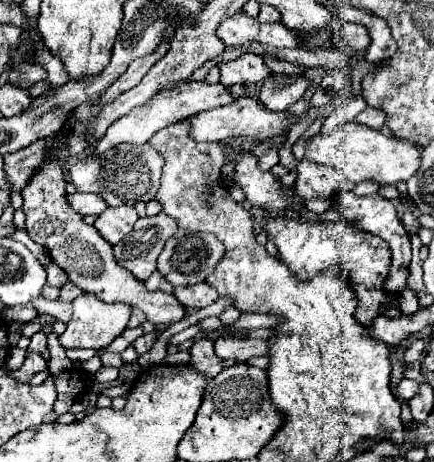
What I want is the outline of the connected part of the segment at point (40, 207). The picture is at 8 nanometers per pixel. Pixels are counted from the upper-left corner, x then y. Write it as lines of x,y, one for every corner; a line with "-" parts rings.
63,132
47,138
49,146
49,158
35,170
27,186
23,188
23,212
27,216
27,232
31,240
47,248
53,262
61,266
69,274
69,282
79,286
81,290
95,294
99,300
113,304
129,304
133,308
139,308
145,312
147,320
155,326
159,324
173,324
179,322
185,316
185,308
177,302
173,294
165,292
149,292
141,280
137,280
129,270
119,266
113,258
111,244
101,238
101,234
83,222
83,216
75,210
71,210
71,204
67,202
67,160
69,160
69,148
67,138

